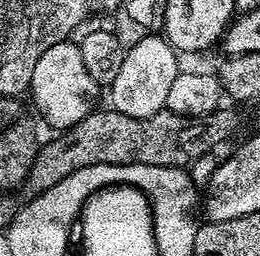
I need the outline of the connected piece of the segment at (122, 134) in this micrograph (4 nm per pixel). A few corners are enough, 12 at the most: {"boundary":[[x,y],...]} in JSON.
{"boundary":[[95,109],[41,143],[24,190],[96,164],[176,166],[222,148],[238,114]]}

